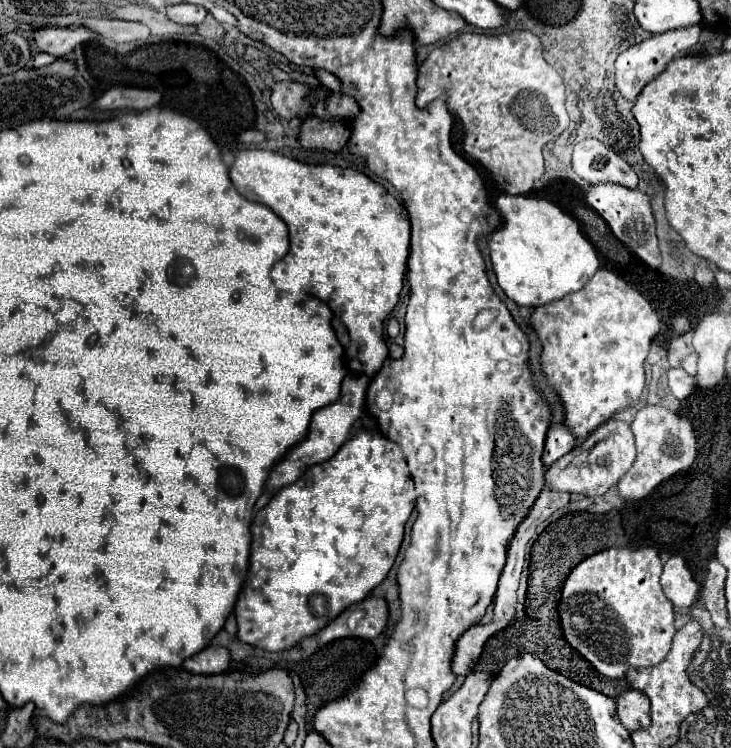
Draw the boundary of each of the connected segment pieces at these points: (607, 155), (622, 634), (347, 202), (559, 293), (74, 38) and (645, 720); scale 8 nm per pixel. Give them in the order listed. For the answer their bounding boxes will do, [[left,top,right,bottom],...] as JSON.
[[573,138,637,188],[557,546,675,678],[229,150,409,376],[489,194,599,308],[35,26,95,58],[617,690,651,732]]

